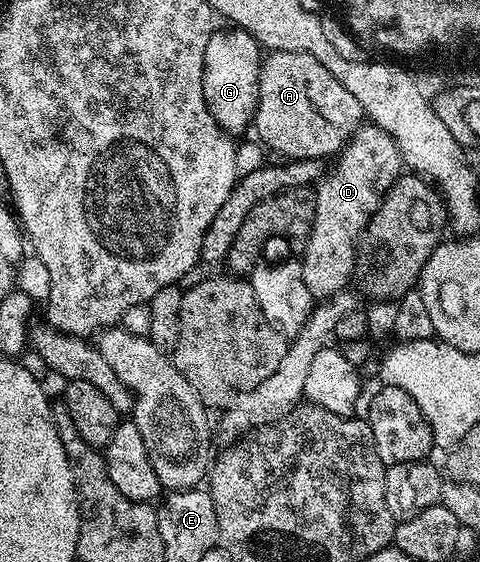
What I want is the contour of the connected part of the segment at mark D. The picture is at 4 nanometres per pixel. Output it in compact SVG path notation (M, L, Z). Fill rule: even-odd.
M362 124L350 136L344 148L336 155L337 163L331 166L325 177L316 183L317 195L311 198L313 203L313 223L308 238L304 239L305 255L299 258L303 280L312 292L314 299L324 300L346 289L350 285L357 265L357 244L361 241L361 233L369 223L369 215L375 213L385 194L395 185L403 173L401 149L395 140L383 128L372 124Z

